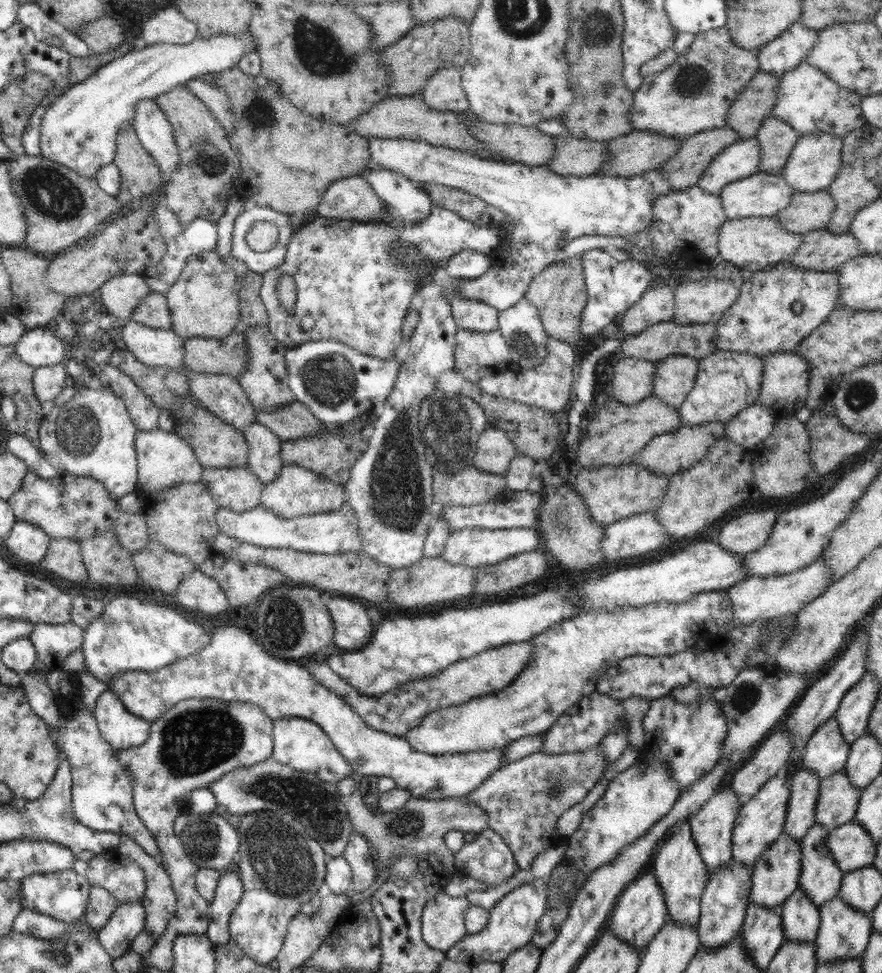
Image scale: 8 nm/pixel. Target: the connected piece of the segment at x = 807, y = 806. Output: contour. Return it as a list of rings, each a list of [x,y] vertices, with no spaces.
[[[802,768],[790,777],[791,793],[786,811],[784,832],[796,840],[801,838],[816,824],[814,815],[820,798],[821,779],[813,770]]]

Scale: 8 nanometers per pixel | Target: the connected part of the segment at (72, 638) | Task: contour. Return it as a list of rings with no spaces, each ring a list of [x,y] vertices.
[[[72,621],[66,624],[35,624],[28,636],[37,652],[34,670],[46,669],[48,672],[60,669],[66,658],[81,648],[84,631]]]

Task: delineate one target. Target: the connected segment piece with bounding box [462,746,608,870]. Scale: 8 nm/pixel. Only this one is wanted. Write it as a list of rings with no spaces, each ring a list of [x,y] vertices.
[[[601,746],[589,748],[584,752],[560,755],[544,754],[538,751],[520,760],[503,764],[484,780],[474,792],[466,795],[465,798],[462,797],[462,800],[465,800],[468,804],[474,804],[474,806],[478,806],[486,812],[488,828],[502,837],[502,840],[512,851],[517,866],[522,870],[528,870],[538,854],[560,840],[556,833],[558,818],[575,804],[584,801],[596,782],[603,776],[607,766],[607,760],[605,760]]]

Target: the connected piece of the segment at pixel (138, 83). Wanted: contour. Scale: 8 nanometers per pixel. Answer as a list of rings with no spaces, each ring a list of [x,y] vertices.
[[[249,30],[239,37],[228,33],[209,39],[198,36],[185,45],[138,44],[45,103],[40,125],[41,156],[80,173],[80,176],[94,178],[100,168],[115,159],[117,134],[125,126],[133,126],[134,107],[139,100],[153,100],[190,79],[237,66],[239,60],[253,49],[256,44]]]

